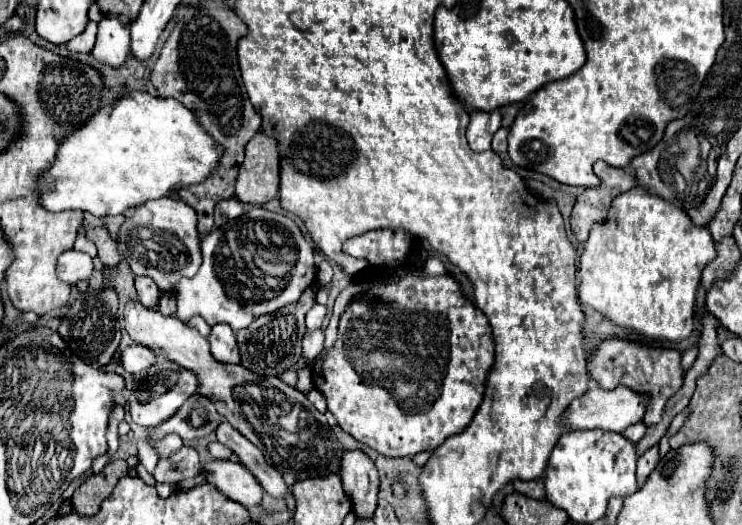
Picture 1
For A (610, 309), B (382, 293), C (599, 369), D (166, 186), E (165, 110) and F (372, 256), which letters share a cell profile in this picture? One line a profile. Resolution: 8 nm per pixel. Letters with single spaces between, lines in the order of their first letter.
A
B F
C
D E

